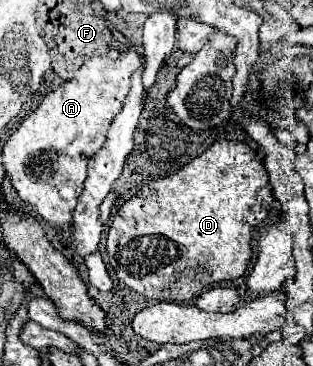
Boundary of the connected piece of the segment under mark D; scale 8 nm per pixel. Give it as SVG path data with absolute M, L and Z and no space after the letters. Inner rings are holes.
M219 140L179 172L149 182L135 198L123 202L109 226L109 266L123 284L149 300L189 302L211 284L235 280L247 272L253 258L253 232L265 224L271 204L269 174L251 146L237 140Z

